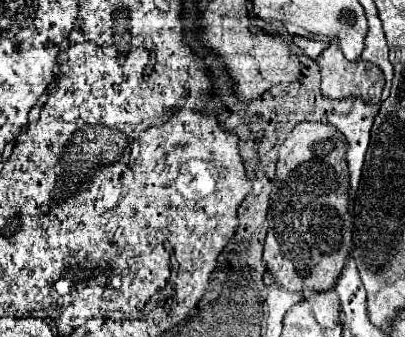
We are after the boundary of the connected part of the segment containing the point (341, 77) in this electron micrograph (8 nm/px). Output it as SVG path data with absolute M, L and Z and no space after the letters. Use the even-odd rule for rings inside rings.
M294 35L292 43L298 45L304 55L308 57L318 57L318 65L320 65L320 73L322 73L322 93L330 99L338 99L338 97L362 97L368 103L378 103L382 89L384 89L384 75L380 73L378 65L372 65L364 59L356 59L356 61L348 61L342 53L340 53L340 41L332 39L328 49L324 41L318 39L310 39L310 37L302 37L302 35Z

